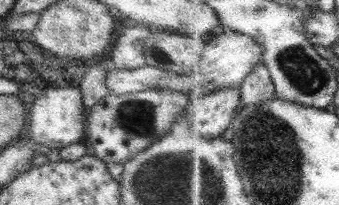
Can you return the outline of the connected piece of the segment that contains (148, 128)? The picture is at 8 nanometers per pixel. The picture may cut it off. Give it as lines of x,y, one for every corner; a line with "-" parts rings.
146,89
144,91
129,94
108,94
106,97
97,101
90,108
87,117
87,129
85,142
89,146
89,151
96,157
99,157
106,163
120,163
124,165
132,157
136,157
138,153
142,153
144,149
150,147
154,142
159,141
169,133
172,123
174,123
180,113
186,109
188,100
190,99
185,93
172,89

